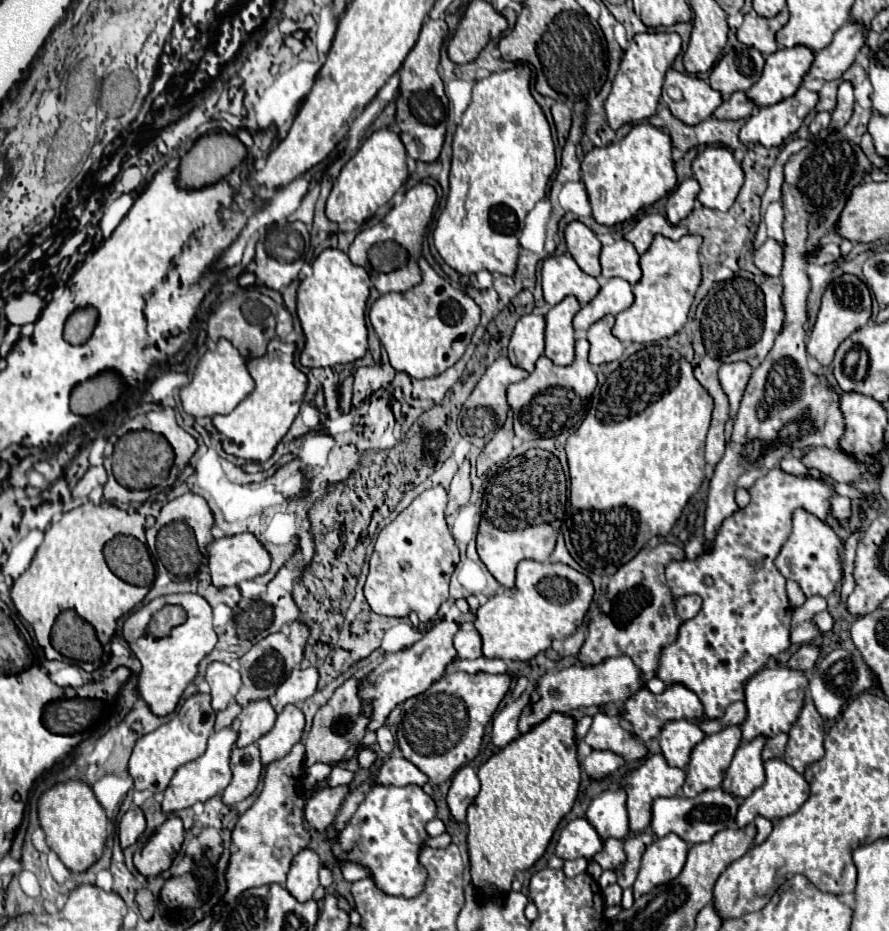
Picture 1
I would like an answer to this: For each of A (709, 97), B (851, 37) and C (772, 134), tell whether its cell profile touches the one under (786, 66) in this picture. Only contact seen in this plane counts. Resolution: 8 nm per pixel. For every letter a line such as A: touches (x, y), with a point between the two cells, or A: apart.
A: apart
B: touches (810, 66)
C: touches (782, 100)

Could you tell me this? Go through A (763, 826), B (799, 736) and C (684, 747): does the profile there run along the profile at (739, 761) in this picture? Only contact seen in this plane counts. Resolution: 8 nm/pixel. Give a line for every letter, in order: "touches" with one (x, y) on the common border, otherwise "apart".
A: apart
B: apart
C: apart

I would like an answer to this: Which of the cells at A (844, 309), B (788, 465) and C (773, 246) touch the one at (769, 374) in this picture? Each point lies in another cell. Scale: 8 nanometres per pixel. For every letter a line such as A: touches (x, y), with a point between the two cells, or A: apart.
A: touches (806, 351)
B: touches (784, 457)
C: touches (782, 260)

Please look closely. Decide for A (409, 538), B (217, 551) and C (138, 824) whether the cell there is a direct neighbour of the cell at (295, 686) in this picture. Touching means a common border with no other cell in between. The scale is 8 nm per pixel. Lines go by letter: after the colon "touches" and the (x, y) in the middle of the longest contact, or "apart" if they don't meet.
A: apart
B: apart
C: apart

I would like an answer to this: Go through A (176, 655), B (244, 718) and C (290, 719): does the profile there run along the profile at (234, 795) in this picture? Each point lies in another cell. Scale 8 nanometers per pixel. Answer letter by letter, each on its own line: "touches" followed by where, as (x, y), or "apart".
A: apart
B: touches (245, 745)
C: touches (259, 754)

